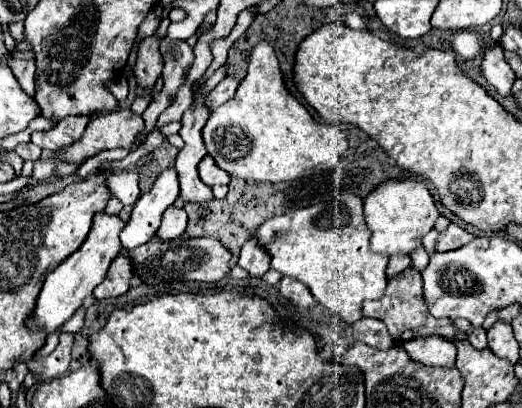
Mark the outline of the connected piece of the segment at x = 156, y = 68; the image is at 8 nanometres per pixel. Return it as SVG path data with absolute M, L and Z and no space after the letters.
M149 36L141 42L139 52L137 52L137 64L135 64L135 78L139 82L139 86L143 88L151 88L157 78L161 76L163 70L163 58L159 52L159 44L163 38L159 36Z

